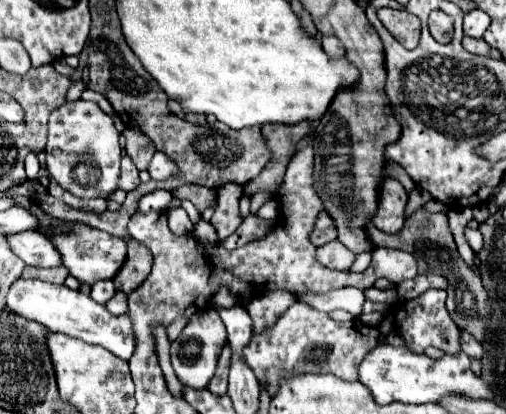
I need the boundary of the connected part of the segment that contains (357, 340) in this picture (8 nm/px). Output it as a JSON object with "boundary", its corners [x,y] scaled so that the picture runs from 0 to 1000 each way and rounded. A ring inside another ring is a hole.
{"boundary":[[[581,729],[542,787],[526,792],[518,807],[502,807],[494,836],[486,836],[482,865],[502,894],[514,932],[530,942],[534,961],[549,947],[557,913],[577,913],[581,903],[660,903],[676,918],[704,923],[708,874],[735,845],[735,802],[747,812],[751,792],[723,787],[708,773],[672,787],[652,773],[648,758],[617,749],[597,729]]]}

